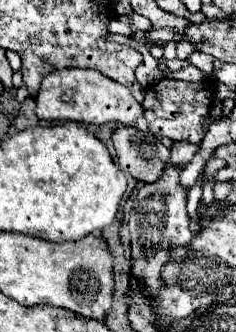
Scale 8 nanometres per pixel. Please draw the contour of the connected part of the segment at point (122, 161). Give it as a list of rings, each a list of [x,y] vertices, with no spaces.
[[[118,127],[112,135],[118,165],[122,171],[142,183],[160,179],[170,159],[170,149],[152,133],[142,133],[136,127]]]

